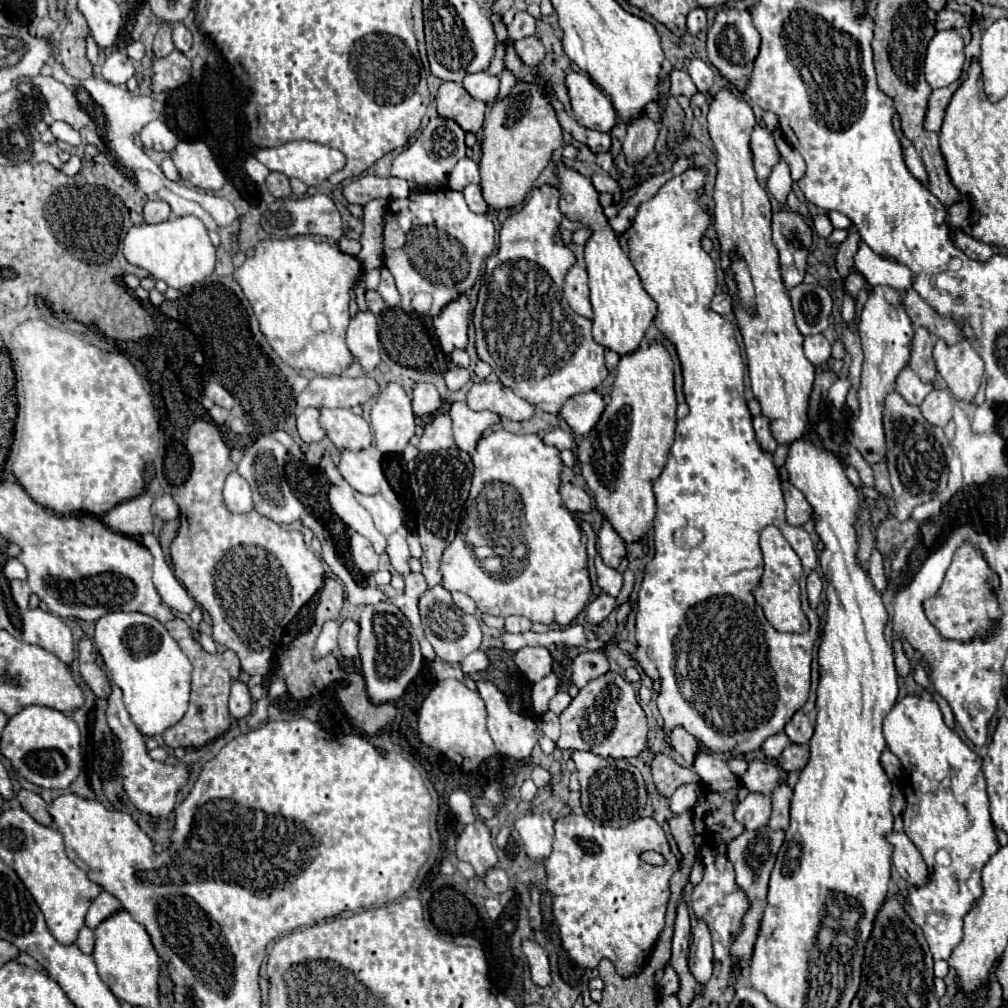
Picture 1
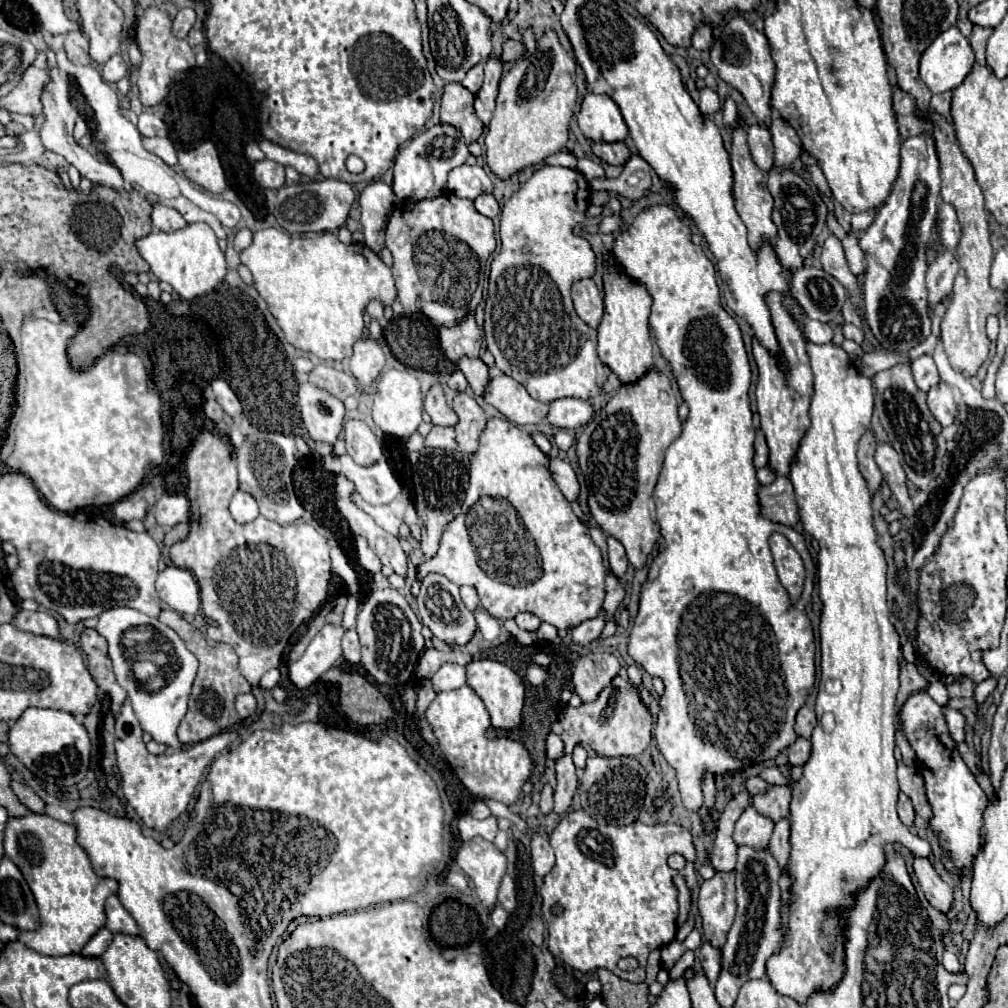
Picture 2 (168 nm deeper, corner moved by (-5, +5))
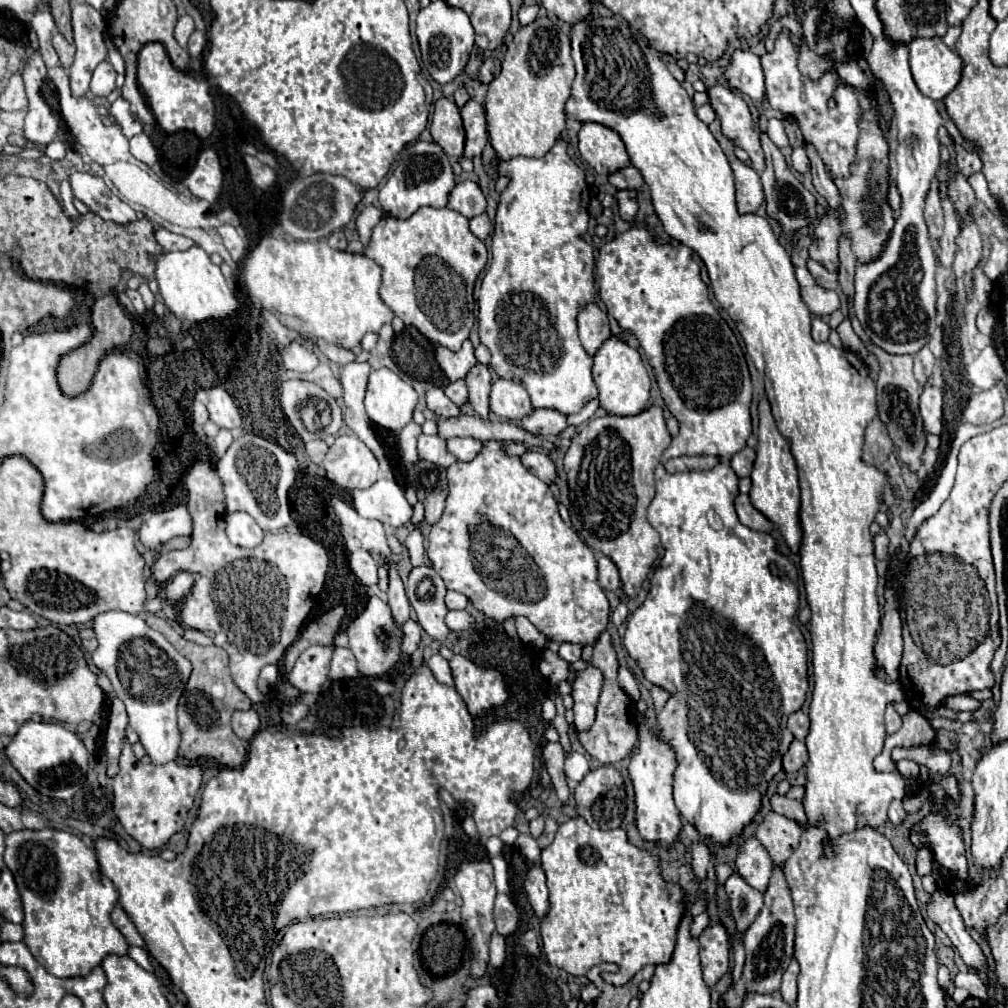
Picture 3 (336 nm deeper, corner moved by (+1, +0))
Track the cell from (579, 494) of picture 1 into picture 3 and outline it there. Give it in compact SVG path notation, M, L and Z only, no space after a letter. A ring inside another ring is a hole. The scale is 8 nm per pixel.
M528 450L528 452L522 456L522 462L524 462L524 466L526 466L532 474L536 474L542 482L546 482L546 484L554 484L554 482L556 482L556 476L558 476L558 474L556 474L556 466L554 466L554 462L550 460L548 454Z

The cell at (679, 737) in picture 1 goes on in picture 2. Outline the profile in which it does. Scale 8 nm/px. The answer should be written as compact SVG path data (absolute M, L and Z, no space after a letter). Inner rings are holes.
M706 775L702 791L704 791L704 807L708 811L712 811L714 809L714 801L716 801L716 783L714 783L712 775Z

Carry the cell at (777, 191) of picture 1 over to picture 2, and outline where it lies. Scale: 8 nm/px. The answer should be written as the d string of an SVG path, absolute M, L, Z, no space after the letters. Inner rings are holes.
M784 119L772 121L770 133L772 133L774 147L776 147L776 167L792 169L792 161L796 157L800 157L800 153L802 153L800 137L792 129L792 125Z

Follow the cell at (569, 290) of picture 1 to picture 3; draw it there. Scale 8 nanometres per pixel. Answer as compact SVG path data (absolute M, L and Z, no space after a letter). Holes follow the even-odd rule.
M588 302L580 308L578 334L580 334L584 350L590 356L594 356L594 350L598 350L598 346L602 346L602 342L610 336L608 316L596 302Z

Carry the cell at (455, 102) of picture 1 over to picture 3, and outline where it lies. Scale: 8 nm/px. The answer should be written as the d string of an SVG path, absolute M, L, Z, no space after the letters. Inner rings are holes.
M440 98L434 104L434 116L430 124L432 138L446 150L446 154L458 160L464 154L464 140L466 132L462 126L460 108L452 98Z

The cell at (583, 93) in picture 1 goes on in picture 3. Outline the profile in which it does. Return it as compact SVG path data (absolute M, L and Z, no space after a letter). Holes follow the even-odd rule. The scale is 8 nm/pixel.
M584 122L578 132L578 150L582 158L600 174L610 174L630 162L622 138L608 126Z

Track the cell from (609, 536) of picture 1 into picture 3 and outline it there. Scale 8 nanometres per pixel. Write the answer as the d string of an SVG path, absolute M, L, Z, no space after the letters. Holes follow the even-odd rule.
M598 556L598 582L604 590L616 590L620 586L620 574L616 564L608 556Z

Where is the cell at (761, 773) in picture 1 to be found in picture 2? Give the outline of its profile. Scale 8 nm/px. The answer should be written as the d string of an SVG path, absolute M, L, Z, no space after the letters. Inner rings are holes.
M772 785L772 789L766 795L756 795L754 797L754 809L778 823L780 819L790 817L790 787L780 787Z

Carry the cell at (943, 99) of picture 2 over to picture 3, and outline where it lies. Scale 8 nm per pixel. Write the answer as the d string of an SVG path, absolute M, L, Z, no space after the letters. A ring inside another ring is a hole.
M954 142L954 152L956 152L956 164L964 176L972 176L974 172L980 172L982 162L974 152L964 150L958 142Z

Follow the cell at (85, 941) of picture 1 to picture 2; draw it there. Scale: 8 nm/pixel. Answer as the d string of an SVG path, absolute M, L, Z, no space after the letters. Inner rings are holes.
M100 929L90 941L88 941L88 945L84 947L84 955L86 957L100 957L104 951L106 951L106 947L110 945L110 941L114 939L114 933L112 931L108 931L108 929Z

